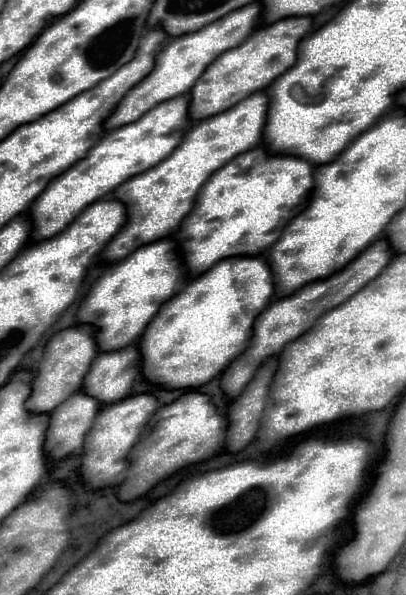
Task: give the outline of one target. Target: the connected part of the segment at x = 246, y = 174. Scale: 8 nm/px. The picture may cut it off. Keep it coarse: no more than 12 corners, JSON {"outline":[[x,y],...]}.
{"outline":[[247,150],[177,240],[199,274],[265,252],[307,208],[311,162]]}

